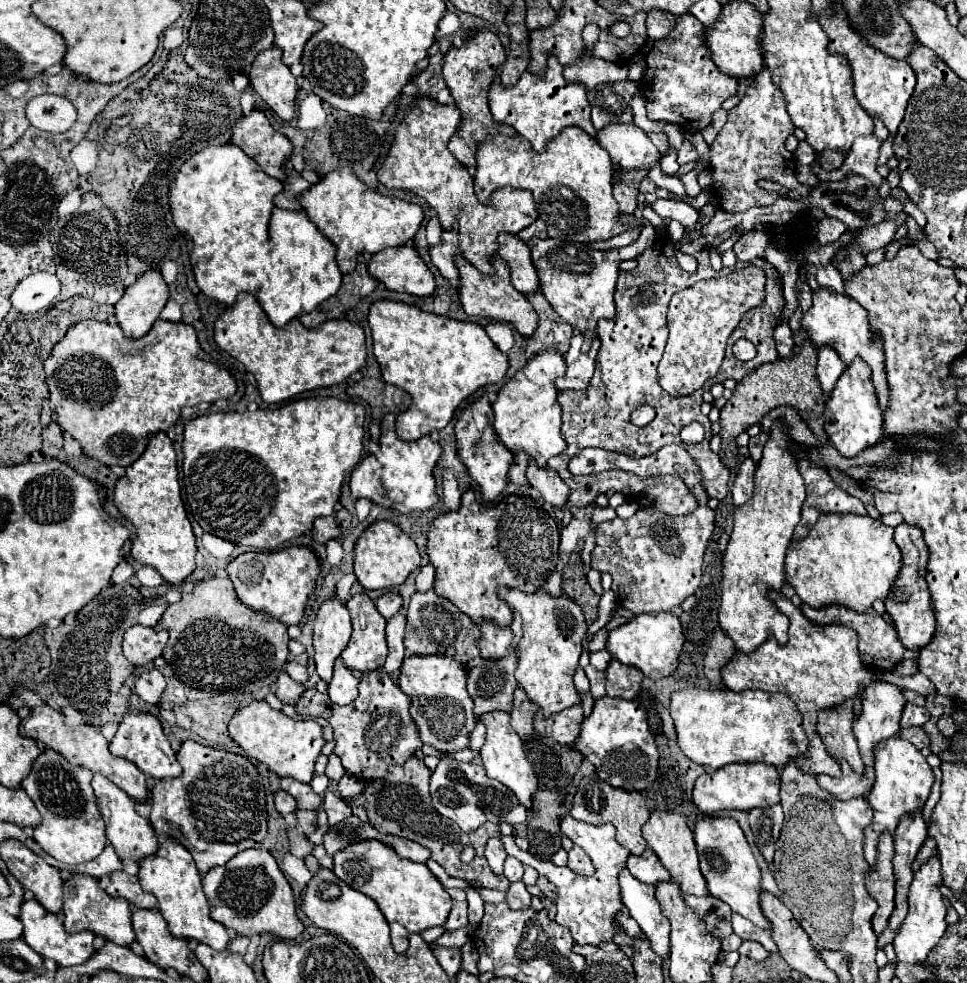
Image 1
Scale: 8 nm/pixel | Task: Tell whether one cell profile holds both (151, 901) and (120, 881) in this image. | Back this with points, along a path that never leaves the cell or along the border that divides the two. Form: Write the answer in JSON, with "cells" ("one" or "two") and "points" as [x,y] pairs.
{"cells":"one","points":[[134,899]]}

